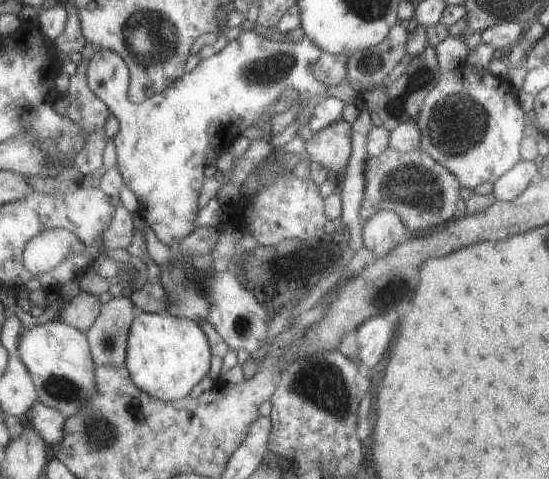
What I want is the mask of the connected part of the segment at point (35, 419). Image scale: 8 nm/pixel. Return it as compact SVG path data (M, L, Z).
M41 402L35 404L26 419L49 446L59 444L65 438L65 416Z

